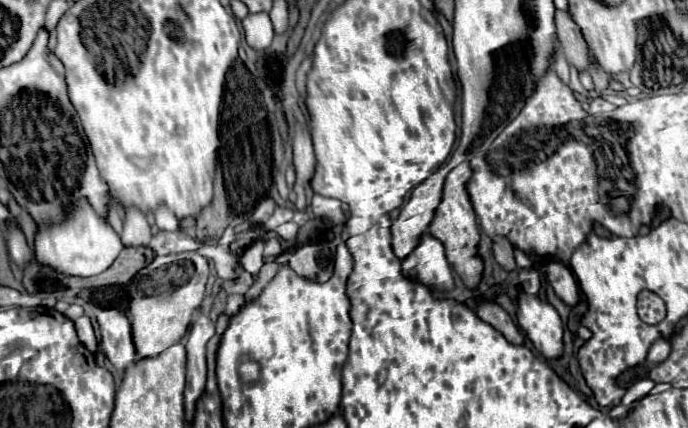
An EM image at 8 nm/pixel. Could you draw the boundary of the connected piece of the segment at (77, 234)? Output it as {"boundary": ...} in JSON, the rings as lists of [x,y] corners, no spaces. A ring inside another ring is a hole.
{"boundary":[[[79,198],[69,218],[61,224],[39,228],[35,234],[35,258],[43,266],[51,266],[61,274],[97,276],[105,272],[121,252],[121,238],[115,230],[91,208],[85,198]]]}

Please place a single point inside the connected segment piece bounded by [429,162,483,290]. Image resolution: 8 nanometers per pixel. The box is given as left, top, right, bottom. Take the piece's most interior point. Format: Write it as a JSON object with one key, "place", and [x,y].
{"place":[455,225]}

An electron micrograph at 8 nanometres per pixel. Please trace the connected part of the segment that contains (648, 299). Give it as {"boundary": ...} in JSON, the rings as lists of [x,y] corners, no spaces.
{"boundary":[[[643,290],[637,298],[637,312],[643,322],[657,324],[665,318],[665,302],[655,292]]]}

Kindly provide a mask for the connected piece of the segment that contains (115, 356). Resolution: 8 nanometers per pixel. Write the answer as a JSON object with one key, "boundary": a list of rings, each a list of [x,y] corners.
{"boundary":[[[101,310],[97,314],[97,324],[101,330],[99,352],[123,372],[131,362],[135,362],[135,346],[131,338],[131,324],[125,312],[121,310]]]}

